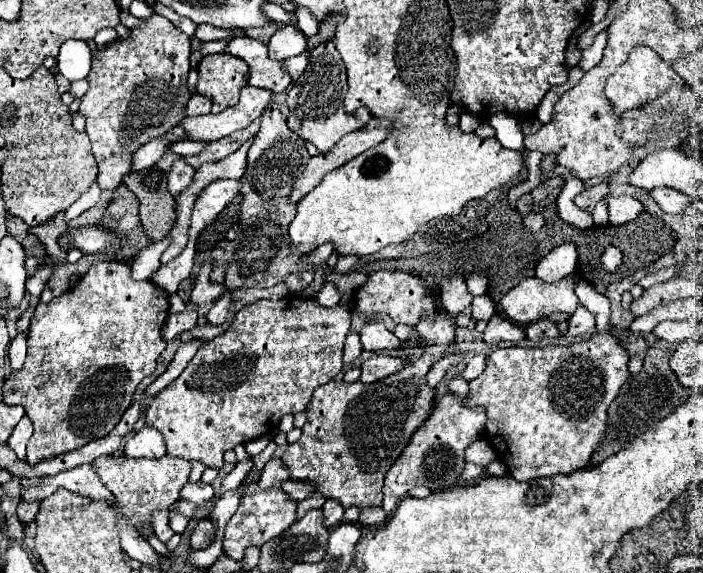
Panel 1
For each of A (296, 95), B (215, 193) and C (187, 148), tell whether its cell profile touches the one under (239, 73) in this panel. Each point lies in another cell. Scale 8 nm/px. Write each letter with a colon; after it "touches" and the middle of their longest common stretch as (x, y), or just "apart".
A: apart
B: apart
C: apart

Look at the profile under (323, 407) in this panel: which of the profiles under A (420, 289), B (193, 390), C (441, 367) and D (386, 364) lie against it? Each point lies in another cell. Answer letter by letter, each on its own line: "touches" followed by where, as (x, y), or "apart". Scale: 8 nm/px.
A: touches (419, 318)
B: touches (315, 389)
C: touches (430, 369)
D: touches (387, 376)

